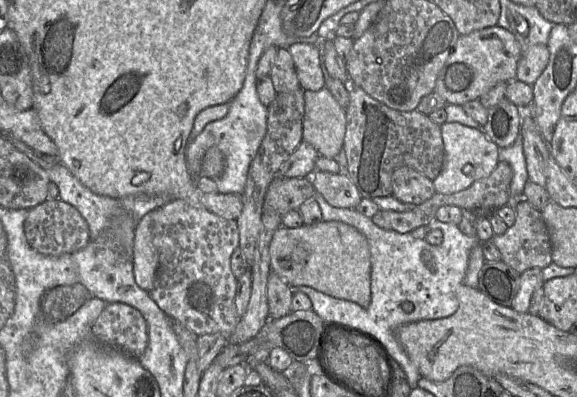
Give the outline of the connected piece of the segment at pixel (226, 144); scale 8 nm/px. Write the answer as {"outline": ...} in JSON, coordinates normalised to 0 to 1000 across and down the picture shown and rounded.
{"outline":[[[447,60],[440,76],[426,164],[425,199],[416,232],[399,257],[393,290],[359,312],[350,332],[329,360],[338,360],[350,375],[378,373],[390,395],[390,423],[385,441],[371,451],[376,466],[376,486],[418,489],[425,479],[433,416],[442,398],[447,375],[463,330],[464,270],[454,262],[445,237],[444,171],[447,154],[458,134],[459,86],[445,81]]]}

